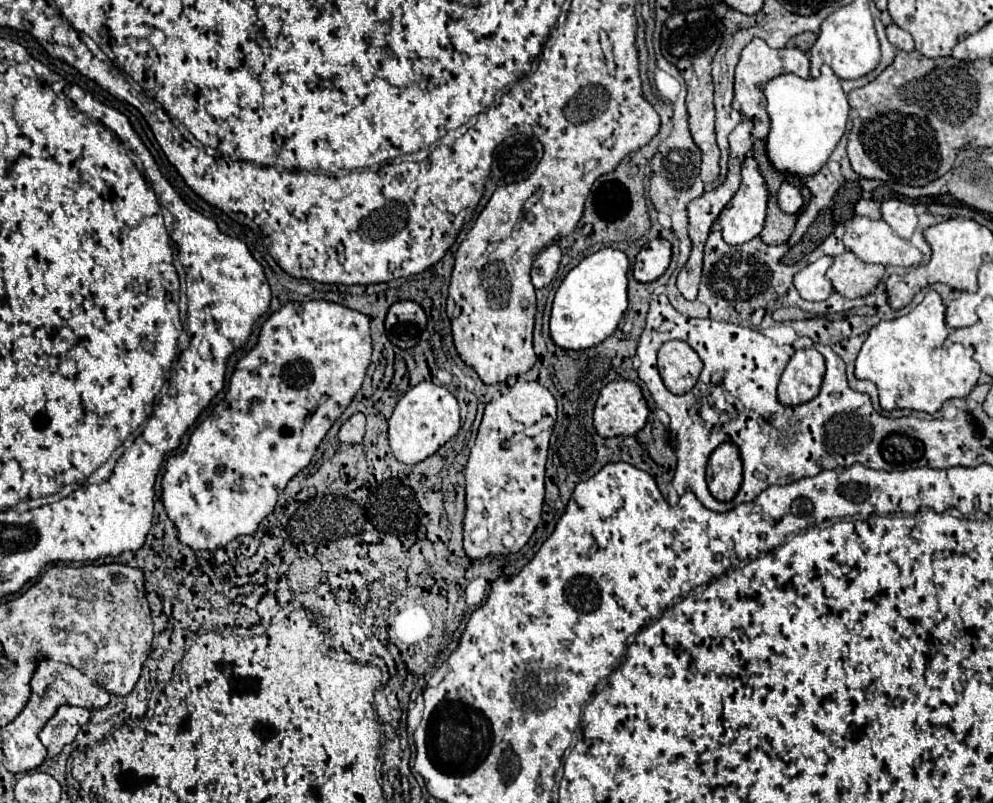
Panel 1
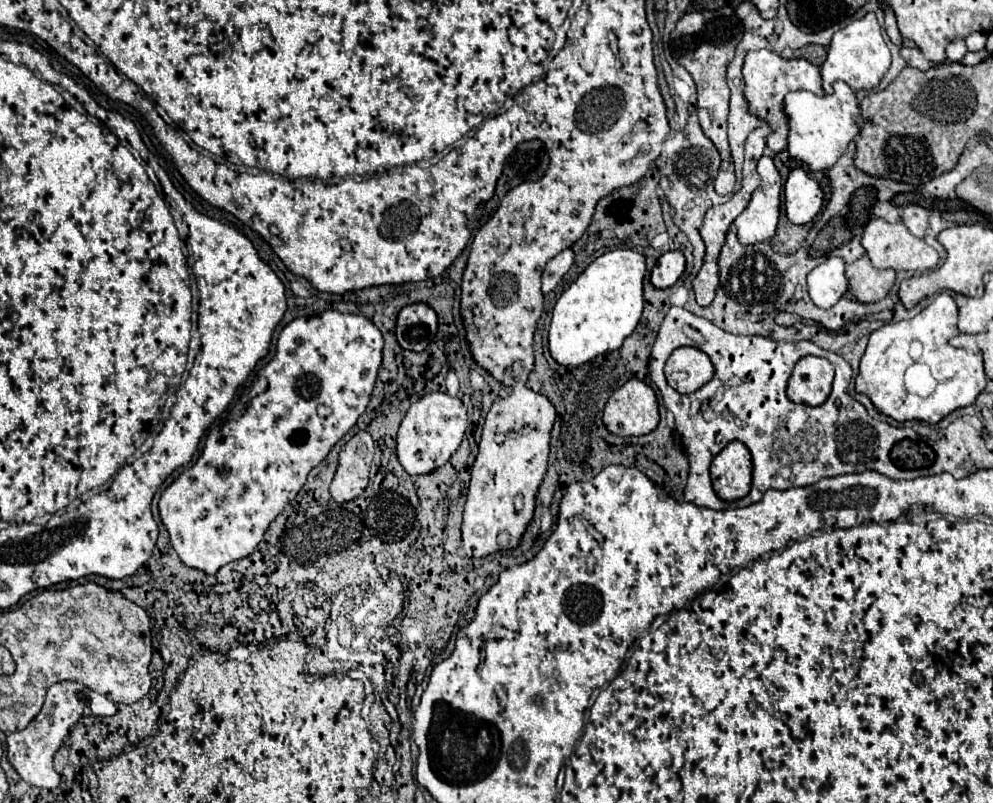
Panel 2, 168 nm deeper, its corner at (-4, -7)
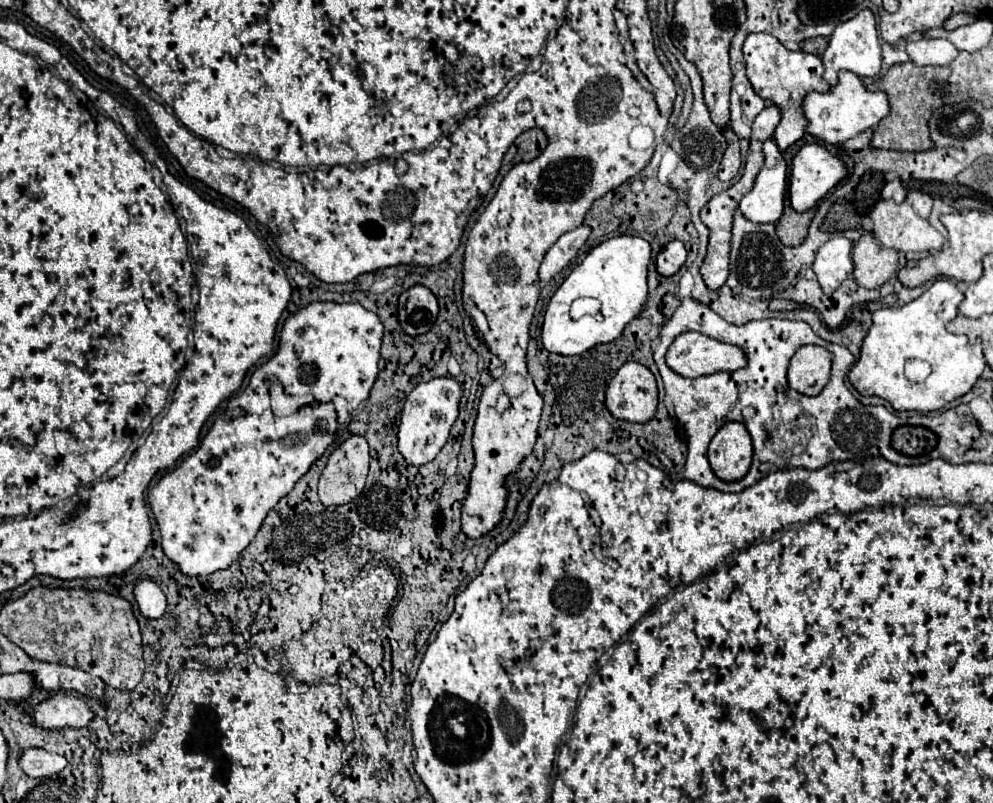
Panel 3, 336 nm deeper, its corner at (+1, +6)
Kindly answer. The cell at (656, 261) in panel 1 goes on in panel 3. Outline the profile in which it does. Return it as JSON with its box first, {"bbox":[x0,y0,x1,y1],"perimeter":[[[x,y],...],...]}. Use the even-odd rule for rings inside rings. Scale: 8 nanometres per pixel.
{"bbox":[656,241,686,277],"perimeter":[[[680,241],[666,243],[656,257],[656,271],[664,277],[674,275],[686,261],[686,249]]]}

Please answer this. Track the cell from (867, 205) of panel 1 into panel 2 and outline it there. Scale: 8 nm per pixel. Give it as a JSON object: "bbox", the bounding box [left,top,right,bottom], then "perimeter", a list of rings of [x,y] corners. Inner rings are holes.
{"bbox":[873,202,901,222],"perimeter":[[[877,202],[873,206],[873,214],[887,220],[887,222],[897,222],[901,216],[899,216],[899,208],[891,202]]]}

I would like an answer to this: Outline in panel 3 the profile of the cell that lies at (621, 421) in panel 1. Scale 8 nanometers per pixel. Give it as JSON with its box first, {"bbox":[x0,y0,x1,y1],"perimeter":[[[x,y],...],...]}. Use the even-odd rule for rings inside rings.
{"bbox":[606,363,658,423],"perimeter":[[[624,363],[606,389],[606,409],[622,421],[646,423],[658,405],[656,379],[642,363]]]}

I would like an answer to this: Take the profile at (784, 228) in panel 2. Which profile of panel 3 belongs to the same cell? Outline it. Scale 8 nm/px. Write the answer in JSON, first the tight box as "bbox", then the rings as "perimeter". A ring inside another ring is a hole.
{"bbox":[776,207,814,247],"perimeter":[[[784,207],[784,213],[782,213],[780,221],[776,223],[776,233],[778,233],[780,241],[790,247],[800,245],[806,239],[806,231],[808,231],[812,217],[814,217],[814,209],[796,213],[792,207]]]}

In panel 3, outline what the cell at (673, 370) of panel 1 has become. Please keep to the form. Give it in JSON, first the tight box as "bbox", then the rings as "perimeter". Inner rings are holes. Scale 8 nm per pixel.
{"bbox":[666,333,746,377],"perimeter":[[[680,333],[666,353],[668,367],[682,377],[702,377],[716,371],[736,371],[746,365],[740,347],[716,341],[708,335]]]}

